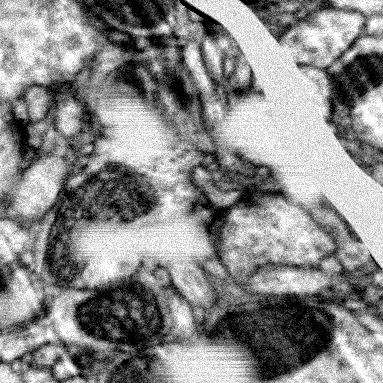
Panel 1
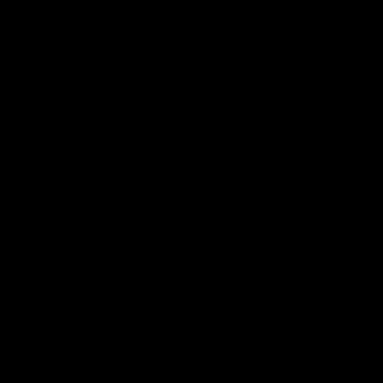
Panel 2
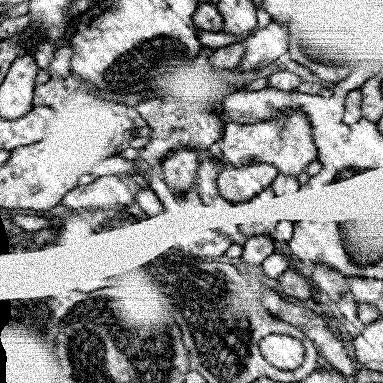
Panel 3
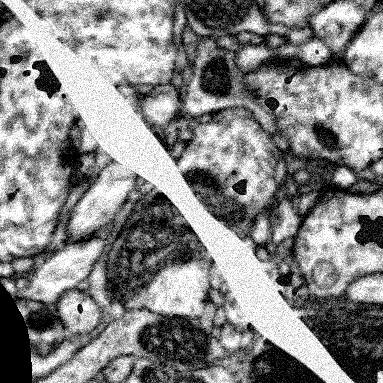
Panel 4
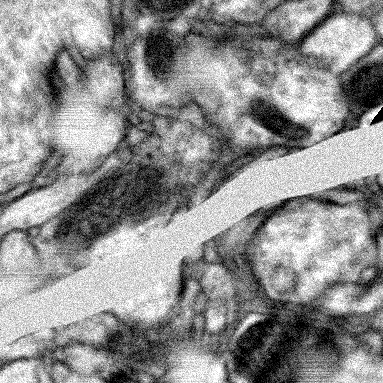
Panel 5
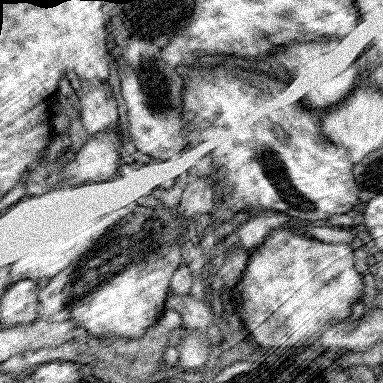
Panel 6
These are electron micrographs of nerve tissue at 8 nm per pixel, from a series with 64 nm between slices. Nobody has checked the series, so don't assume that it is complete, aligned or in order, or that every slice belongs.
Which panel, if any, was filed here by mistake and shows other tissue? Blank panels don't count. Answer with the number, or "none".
3

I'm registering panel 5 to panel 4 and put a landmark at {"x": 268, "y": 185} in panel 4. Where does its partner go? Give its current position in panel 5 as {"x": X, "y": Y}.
{"x": 211, "y": 171}

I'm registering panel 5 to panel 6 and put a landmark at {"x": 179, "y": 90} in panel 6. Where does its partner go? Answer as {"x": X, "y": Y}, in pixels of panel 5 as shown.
{"x": 183, "y": 55}

